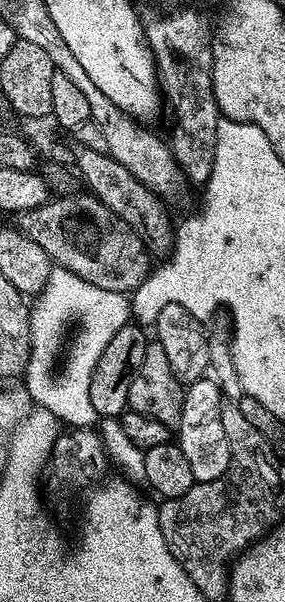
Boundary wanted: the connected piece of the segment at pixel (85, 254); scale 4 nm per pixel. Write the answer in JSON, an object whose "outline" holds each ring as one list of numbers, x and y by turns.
{"outline":[[89,192,82,193,74,198,54,197,38,210,20,215,20,229,35,240,35,244,47,252,50,262,60,269,75,272,75,276,107,292,132,295,151,273,145,242,133,231,136,229,132,225,111,212,99,199]]}

